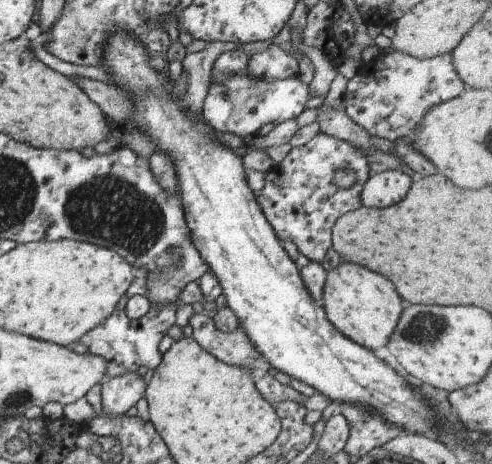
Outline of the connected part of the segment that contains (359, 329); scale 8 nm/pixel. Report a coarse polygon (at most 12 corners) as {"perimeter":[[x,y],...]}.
{"perimeter":[[341,262],[322,307],[346,337],[387,347],[403,312],[393,284]]}

